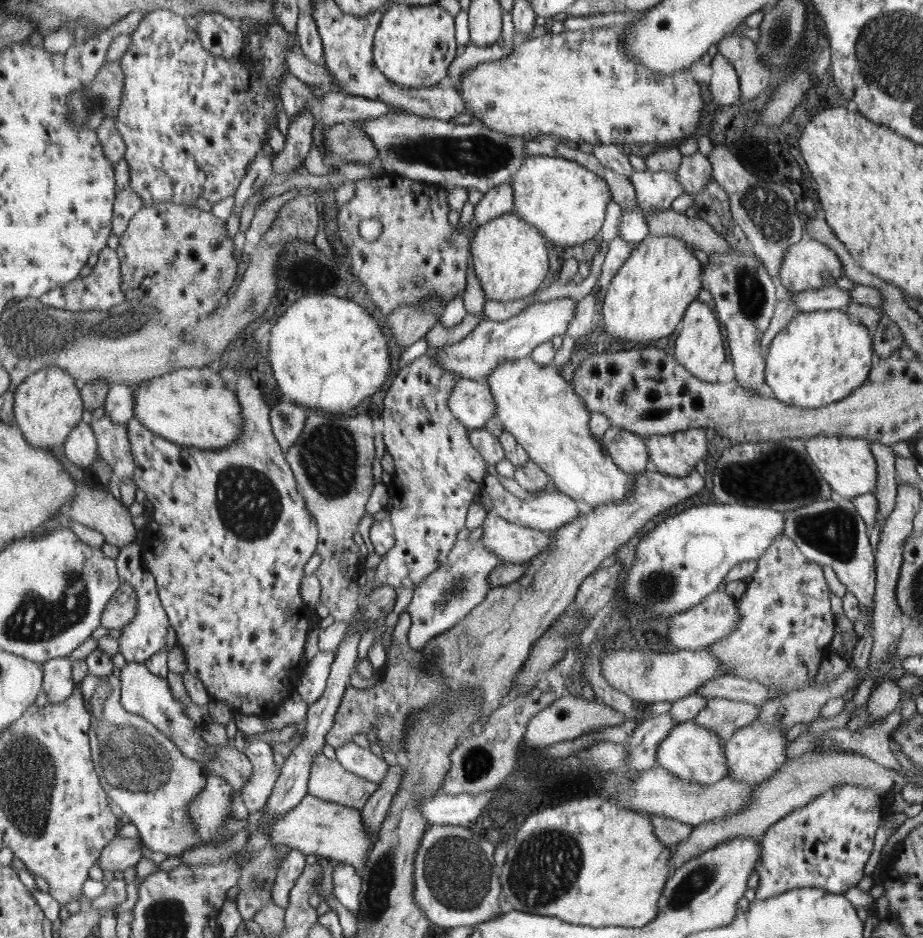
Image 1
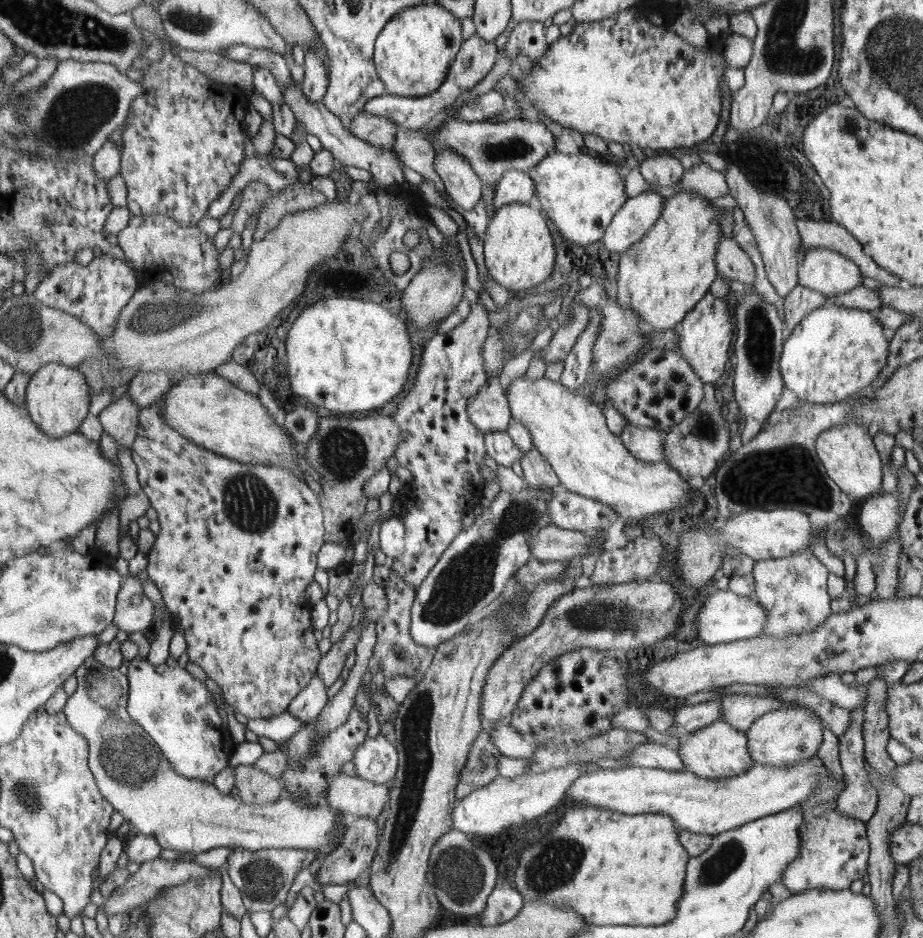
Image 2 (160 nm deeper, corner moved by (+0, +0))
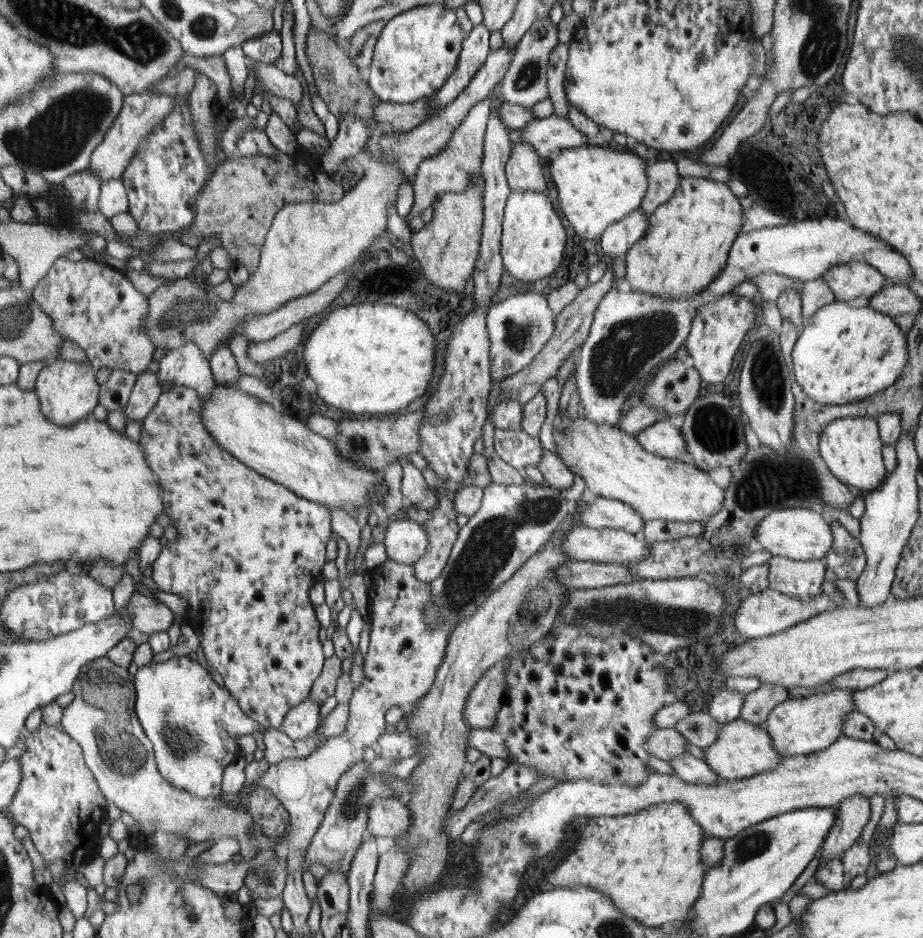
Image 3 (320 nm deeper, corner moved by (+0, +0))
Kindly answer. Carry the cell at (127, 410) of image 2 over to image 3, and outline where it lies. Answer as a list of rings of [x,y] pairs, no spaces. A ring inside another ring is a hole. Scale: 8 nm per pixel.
[[[147,370],[138,375],[127,405],[123,408],[127,416],[126,422],[142,421],[155,408],[162,394],[158,370]]]

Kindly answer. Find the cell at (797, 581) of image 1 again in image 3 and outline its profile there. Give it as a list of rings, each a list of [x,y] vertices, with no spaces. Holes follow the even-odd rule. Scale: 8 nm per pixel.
[[[773,556],[767,564],[770,571],[769,588],[778,593],[809,601],[822,591],[824,572],[827,569],[822,560],[804,561]]]

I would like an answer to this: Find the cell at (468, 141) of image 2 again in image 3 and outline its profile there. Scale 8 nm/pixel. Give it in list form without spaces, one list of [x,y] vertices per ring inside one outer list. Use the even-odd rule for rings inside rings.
[[[553,114],[546,118],[535,118],[524,128],[512,129],[511,150],[520,142],[530,144],[538,158],[545,162],[562,150],[588,145],[588,140],[569,118]]]

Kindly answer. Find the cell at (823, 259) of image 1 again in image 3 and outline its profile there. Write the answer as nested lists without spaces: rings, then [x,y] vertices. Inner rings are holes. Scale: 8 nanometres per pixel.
[[[842,262],[826,270],[822,282],[835,294],[838,301],[848,301],[860,296],[874,296],[890,281],[879,270],[865,262]]]

